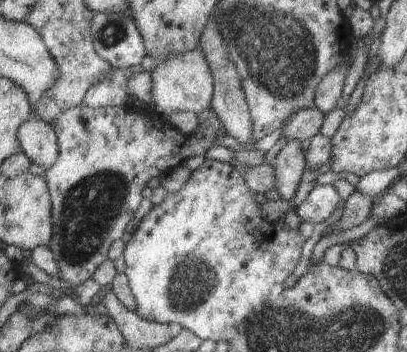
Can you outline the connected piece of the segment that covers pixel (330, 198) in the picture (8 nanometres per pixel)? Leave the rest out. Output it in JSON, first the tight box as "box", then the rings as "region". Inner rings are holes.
{"box":[296,185,341,225],"region":[[[315,185],[296,210],[302,222],[314,225],[325,222],[337,210],[339,202],[341,199],[334,185]]]}

